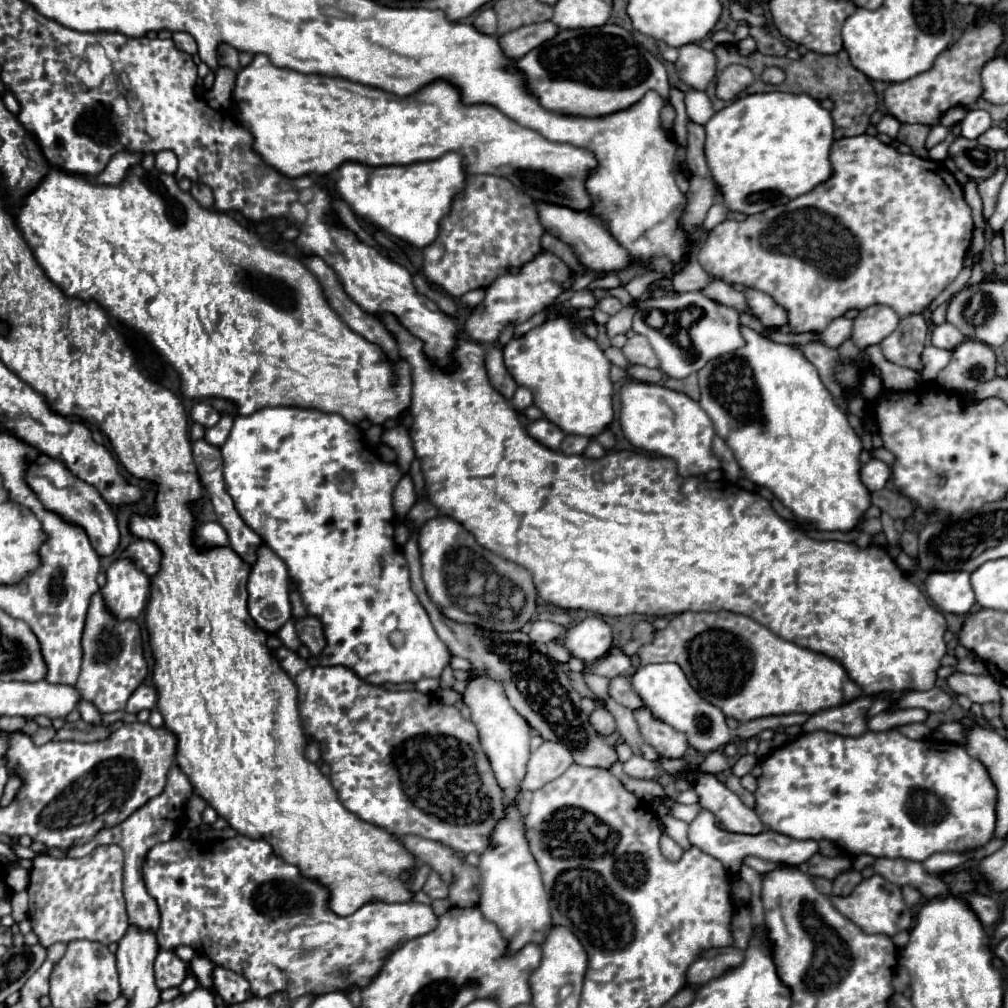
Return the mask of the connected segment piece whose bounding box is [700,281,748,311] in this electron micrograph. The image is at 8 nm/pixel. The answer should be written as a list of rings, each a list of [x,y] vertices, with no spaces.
[[[712,281],[704,289],[700,289],[700,293],[704,293],[708,299],[714,299],[714,301],[718,301],[722,305],[730,305],[730,307],[734,307],[738,311],[748,311],[744,293],[732,289],[732,285],[724,283],[724,281]]]

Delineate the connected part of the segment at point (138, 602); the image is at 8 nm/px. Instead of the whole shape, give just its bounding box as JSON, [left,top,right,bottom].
[100,561,150,621]

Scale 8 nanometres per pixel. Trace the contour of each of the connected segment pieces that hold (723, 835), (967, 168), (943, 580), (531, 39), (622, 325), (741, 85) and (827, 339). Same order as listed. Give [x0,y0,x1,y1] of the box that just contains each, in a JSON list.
[[690,809,818,873],[948,137,998,179],[926,573,976,615],[498,21,558,57],[606,303,638,337],[716,65,754,101],[818,317,852,347]]

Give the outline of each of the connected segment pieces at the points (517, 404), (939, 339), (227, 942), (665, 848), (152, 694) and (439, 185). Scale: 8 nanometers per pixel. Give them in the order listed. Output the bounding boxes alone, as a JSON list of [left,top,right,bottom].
[[510,387,532,411],[932,323,964,351],[142,835,438,999],[660,835,684,861],[126,685,156,713],[336,153,466,249]]

